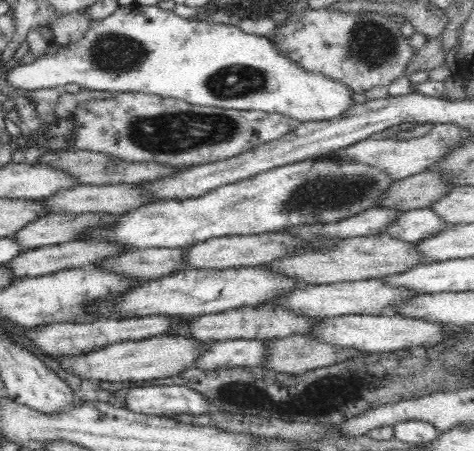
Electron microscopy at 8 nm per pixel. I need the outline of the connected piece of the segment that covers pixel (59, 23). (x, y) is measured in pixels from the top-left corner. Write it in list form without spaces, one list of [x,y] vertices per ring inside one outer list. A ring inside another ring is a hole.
[[[80,8],[76,12],[59,16],[52,24],[52,43],[66,46],[70,42],[78,42],[90,28],[90,22],[87,8]]]

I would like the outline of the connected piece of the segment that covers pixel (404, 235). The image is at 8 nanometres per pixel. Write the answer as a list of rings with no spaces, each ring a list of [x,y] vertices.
[[[426,207],[400,212],[390,226],[386,226],[384,230],[380,230],[378,233],[414,243],[422,240],[422,238],[430,238],[430,236],[434,236],[434,234],[450,228],[450,226],[453,224],[446,223],[430,207]]]

